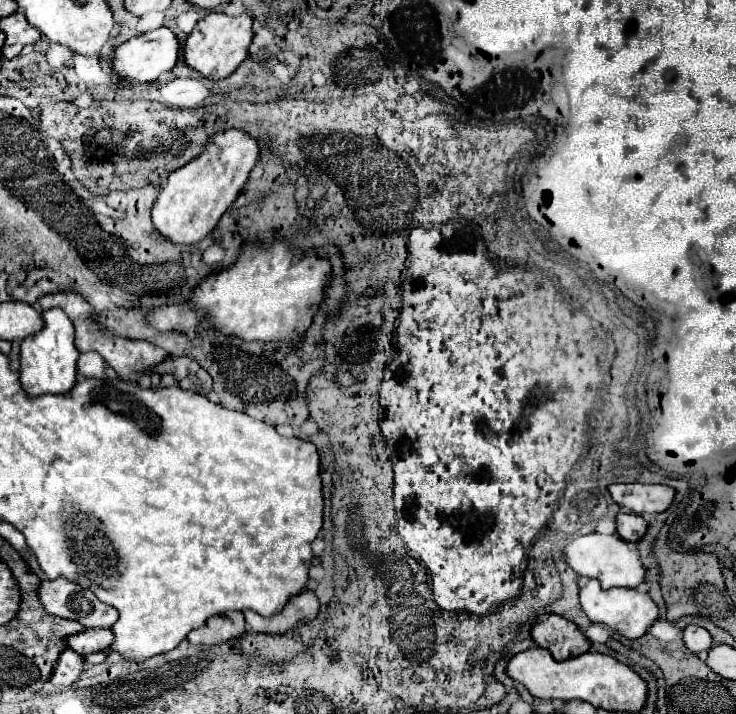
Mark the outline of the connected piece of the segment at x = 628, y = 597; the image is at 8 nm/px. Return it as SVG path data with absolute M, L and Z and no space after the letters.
M590 580L580 588L580 606L592 622L606 624L610 630L622 634L624 638L636 640L646 634L650 624L658 618L658 608L646 592L638 592L634 588L610 588L602 590L598 580Z

